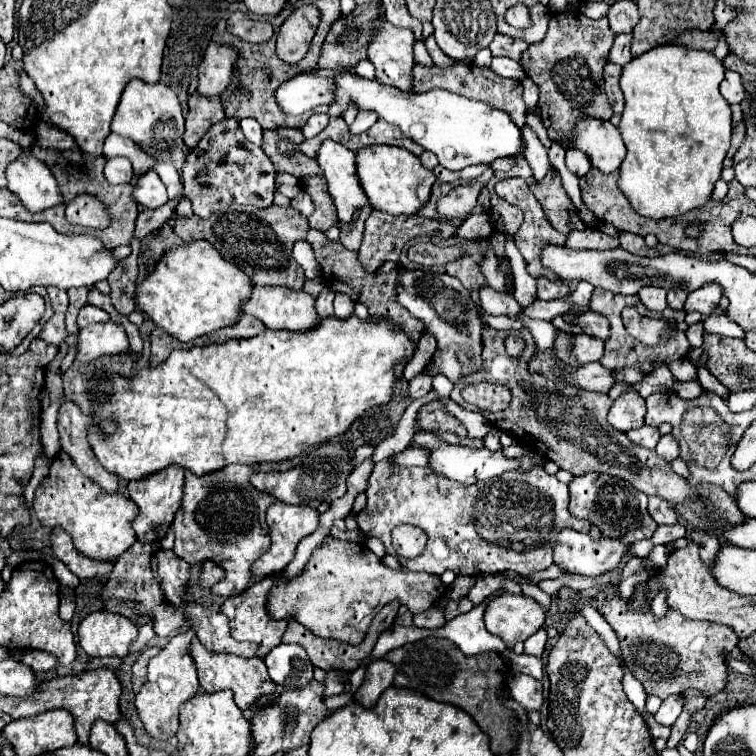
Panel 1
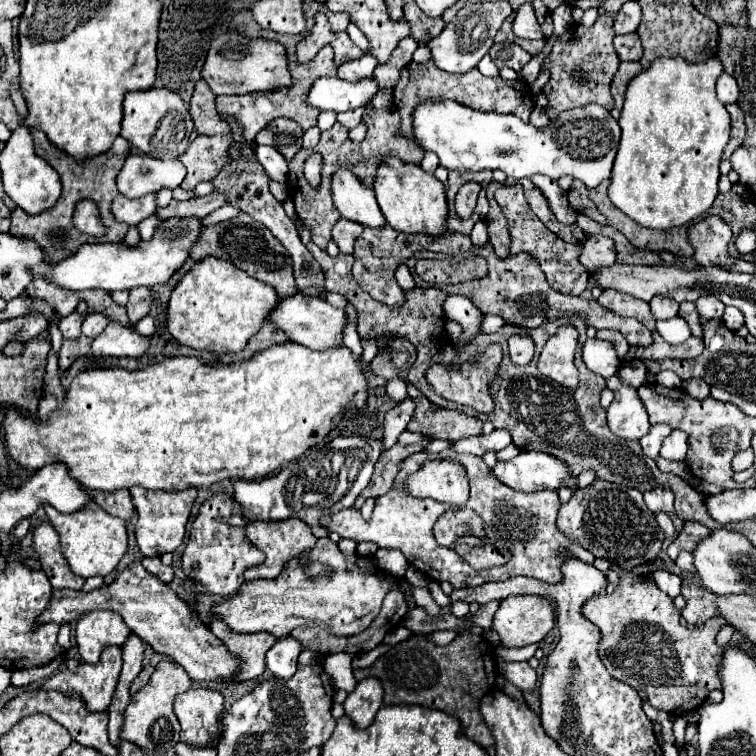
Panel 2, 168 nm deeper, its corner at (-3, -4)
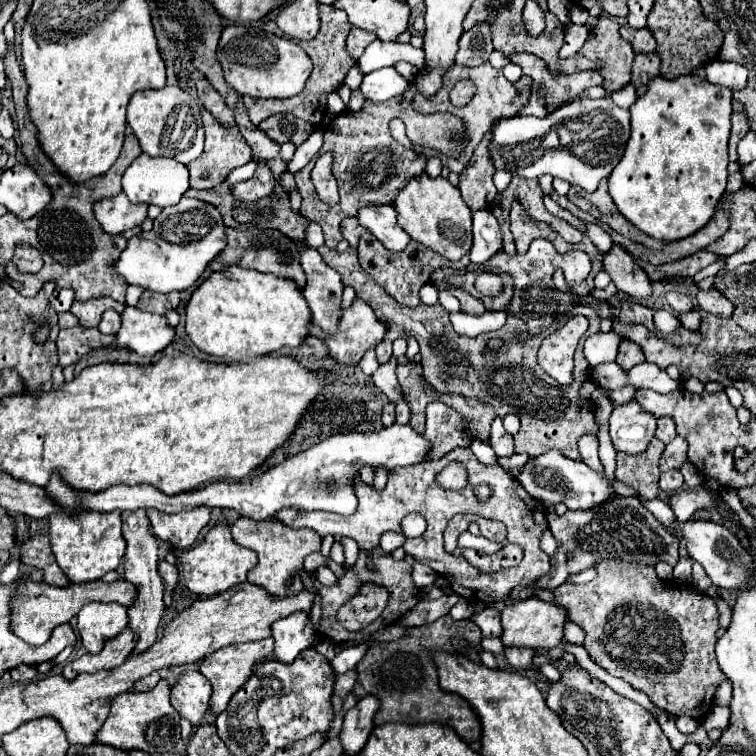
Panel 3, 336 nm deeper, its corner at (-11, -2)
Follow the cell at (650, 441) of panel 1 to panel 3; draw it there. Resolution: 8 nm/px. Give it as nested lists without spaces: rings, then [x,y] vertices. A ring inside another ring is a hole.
[[[658,418],[658,428],[656,428],[656,438],[662,440],[664,444],[672,442],[676,438],[676,428],[672,418]]]

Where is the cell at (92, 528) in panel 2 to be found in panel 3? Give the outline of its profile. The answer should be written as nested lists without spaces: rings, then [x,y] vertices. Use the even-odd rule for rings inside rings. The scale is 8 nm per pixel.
[[[92,512],[80,514],[80,518],[68,518],[68,514],[52,514],[48,534],[58,566],[74,584],[92,582],[102,578],[106,572],[116,570],[126,552],[120,512]]]

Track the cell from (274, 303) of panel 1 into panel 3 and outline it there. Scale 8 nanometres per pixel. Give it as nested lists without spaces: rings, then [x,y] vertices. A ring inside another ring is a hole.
[[[356,298],[348,310],[342,310],[338,330],[334,334],[320,330],[316,324],[310,324],[308,330],[312,336],[322,338],[338,364],[352,366],[358,364],[368,348],[374,348],[382,340],[386,326],[364,300]]]

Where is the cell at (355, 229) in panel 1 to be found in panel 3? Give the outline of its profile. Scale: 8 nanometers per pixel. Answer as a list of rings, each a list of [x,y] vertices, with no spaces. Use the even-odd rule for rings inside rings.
[[[344,218],[344,222],[342,222],[342,226],[340,226],[340,228],[342,228],[342,236],[350,242],[350,246],[352,246],[352,248],[356,248],[356,246],[358,246],[360,236],[366,232],[366,228],[364,228],[364,226],[360,226],[356,218]]]

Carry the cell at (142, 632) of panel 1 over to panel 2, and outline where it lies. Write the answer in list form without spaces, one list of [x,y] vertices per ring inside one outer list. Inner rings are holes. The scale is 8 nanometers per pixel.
[[[106,646],[98,664],[80,662],[76,672],[62,670],[48,678],[46,690],[78,694],[88,704],[88,710],[102,712],[110,706],[120,668],[122,668],[120,646]]]

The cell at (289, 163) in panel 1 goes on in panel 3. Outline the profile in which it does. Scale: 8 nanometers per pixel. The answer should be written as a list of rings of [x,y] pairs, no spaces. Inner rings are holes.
[[[276,114],[264,120],[258,128],[276,144],[292,142],[296,146],[300,146],[314,132],[314,126],[310,122],[304,122],[292,114]]]

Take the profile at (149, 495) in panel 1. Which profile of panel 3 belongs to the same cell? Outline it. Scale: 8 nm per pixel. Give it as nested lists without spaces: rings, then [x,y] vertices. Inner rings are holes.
[[[196,506],[196,510],[184,510],[178,514],[148,510],[148,520],[158,540],[168,542],[174,550],[186,550],[196,542],[200,530],[208,524],[210,508]]]

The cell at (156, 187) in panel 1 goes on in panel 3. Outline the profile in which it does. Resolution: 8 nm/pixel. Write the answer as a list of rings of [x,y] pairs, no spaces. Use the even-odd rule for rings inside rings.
[[[122,192],[114,198],[104,198],[94,204],[94,214],[108,234],[122,234],[128,228],[140,226],[146,220],[148,206],[136,206]]]

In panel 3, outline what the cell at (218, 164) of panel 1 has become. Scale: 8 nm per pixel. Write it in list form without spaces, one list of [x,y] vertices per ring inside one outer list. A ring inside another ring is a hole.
[[[298,244],[298,252],[308,278],[302,294],[312,310],[312,322],[328,332],[334,332],[340,318],[340,298],[344,288],[340,274],[322,260],[318,250]]]

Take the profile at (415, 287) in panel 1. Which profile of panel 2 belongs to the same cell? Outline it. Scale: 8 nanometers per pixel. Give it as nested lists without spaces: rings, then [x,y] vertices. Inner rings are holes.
[[[406,398],[402,404],[398,404],[386,412],[386,418],[384,418],[384,446],[386,448],[396,444],[400,432],[406,430],[408,420],[412,418],[412,408],[414,408],[412,400]]]

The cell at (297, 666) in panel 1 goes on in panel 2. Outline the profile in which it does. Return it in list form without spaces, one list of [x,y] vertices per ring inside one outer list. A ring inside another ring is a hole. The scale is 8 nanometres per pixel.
[[[292,636],[278,638],[276,644],[266,654],[266,666],[272,670],[276,678],[294,676],[300,652],[302,652],[302,644],[296,638]]]

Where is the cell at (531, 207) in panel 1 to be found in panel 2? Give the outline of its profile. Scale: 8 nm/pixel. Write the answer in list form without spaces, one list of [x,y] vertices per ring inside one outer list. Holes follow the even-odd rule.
[[[518,184],[502,186],[500,190],[496,190],[496,200],[502,208],[502,214],[508,218],[510,252],[512,254],[532,252],[532,256],[536,256],[536,260],[540,262],[548,284],[556,292],[580,296],[588,284],[588,272],[584,272],[584,266],[578,260],[582,246],[580,244],[566,244],[566,242],[558,240],[558,236],[554,232],[544,228],[544,224],[540,224],[540,220],[536,220],[536,216],[532,216],[532,212],[528,212],[528,202],[524,200],[524,190]]]

